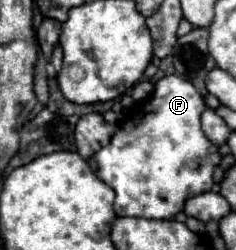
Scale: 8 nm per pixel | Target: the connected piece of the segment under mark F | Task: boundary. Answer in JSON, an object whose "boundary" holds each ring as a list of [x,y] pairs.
{"boundary":[[[176,74],[164,76],[156,82],[150,100],[140,108],[134,128],[118,130],[110,144],[88,160],[92,172],[116,192],[116,216],[170,220],[184,208],[190,196],[212,188],[212,170],[220,162],[220,156],[200,128],[204,110],[202,96],[188,80]]]}

